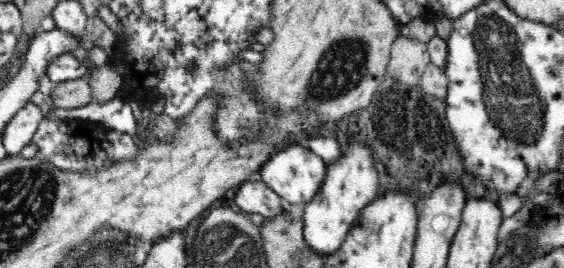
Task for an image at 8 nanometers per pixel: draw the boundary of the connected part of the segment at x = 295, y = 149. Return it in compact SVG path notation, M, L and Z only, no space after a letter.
M301 143L280 146L259 168L261 180L275 193L291 205L309 203L319 193L319 186L325 178L326 162L311 149Z

